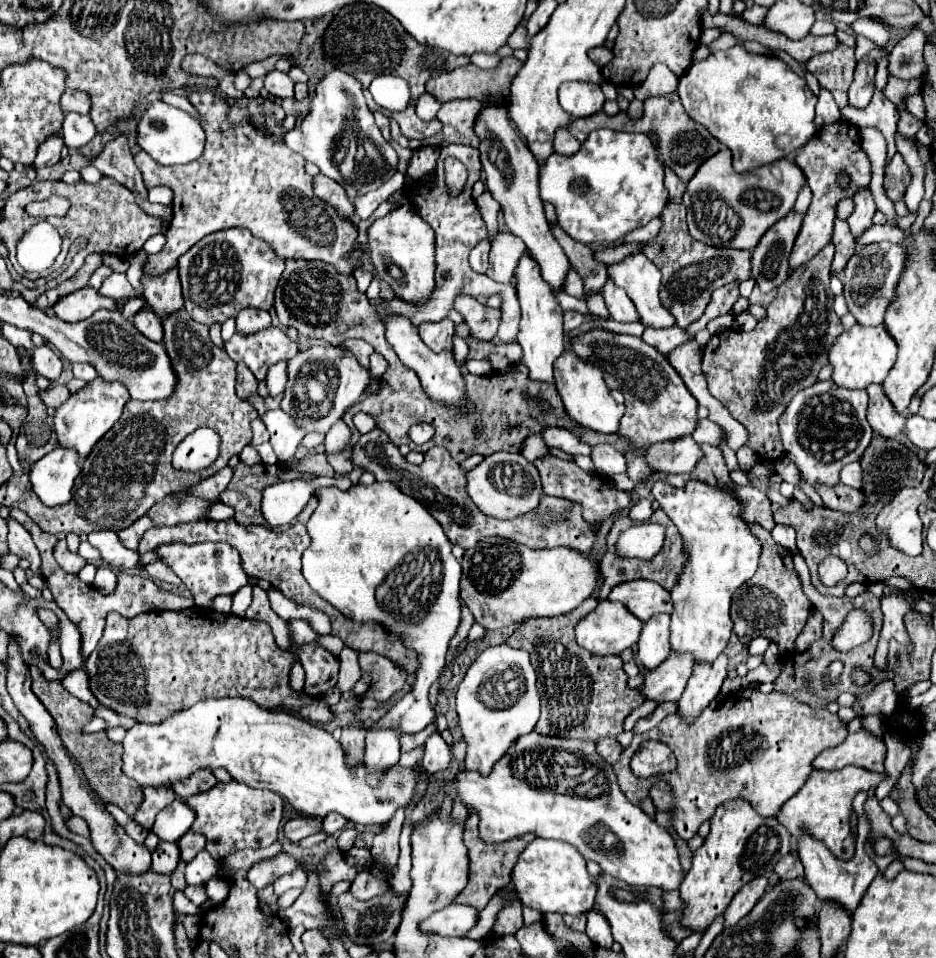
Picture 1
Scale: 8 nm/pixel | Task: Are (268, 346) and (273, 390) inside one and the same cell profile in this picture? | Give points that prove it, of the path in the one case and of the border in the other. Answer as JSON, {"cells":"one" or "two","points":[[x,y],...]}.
{"cells":"two","points":[[265,380],[269,367],[272,367],[274,364],[277,364],[281,361],[287,361]]}

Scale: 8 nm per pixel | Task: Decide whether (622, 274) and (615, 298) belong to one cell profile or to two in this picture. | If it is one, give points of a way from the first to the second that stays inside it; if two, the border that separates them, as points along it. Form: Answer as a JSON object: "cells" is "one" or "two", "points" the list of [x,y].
{"cells":"two","points":[[609,277],[618,288],[624,289],[625,293],[628,294],[638,314],[640,314],[641,320]]}

